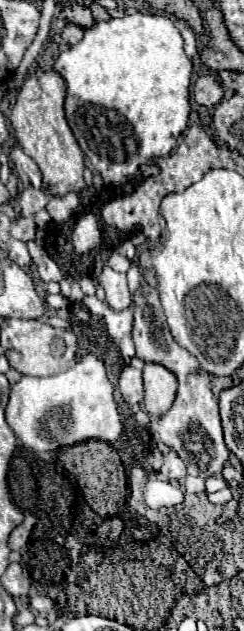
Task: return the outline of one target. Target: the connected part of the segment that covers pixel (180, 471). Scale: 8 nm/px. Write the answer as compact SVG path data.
M169 452L163 456L163 466L161 466L161 476L167 478L167 480L177 480L181 482L185 476L187 476L187 468L183 464L183 460L175 454L175 452Z

